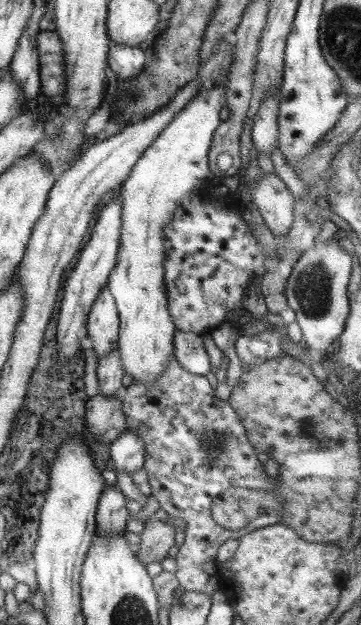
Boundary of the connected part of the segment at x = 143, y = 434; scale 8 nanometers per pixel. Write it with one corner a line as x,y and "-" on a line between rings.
168,356
166,368
152,387
139,383
131,385
125,383
120,393
122,412
126,420
125,430
132,430
144,445
143,468
146,471
151,495
158,500
160,510
164,510
170,518
180,518
186,529
183,531
184,540
174,556
176,571
174,577
179,588
190,592
207,592
206,574
201,568
204,562
215,561
218,547
228,538
238,540
242,535
264,526
279,523
280,515
276,511
262,513
252,520
245,528
239,530
225,530
217,526
210,514
210,502
226,490
264,490
272,492
272,496
279,490
272,489
274,478
266,475
264,467
258,461
254,447
250,445
244,434
244,425
238,419
227,401
216,399
205,376
184,371
173,356

